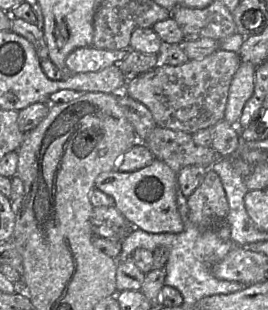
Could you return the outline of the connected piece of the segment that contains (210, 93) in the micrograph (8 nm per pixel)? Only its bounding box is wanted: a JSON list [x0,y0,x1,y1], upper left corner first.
[124,50,241,134]

